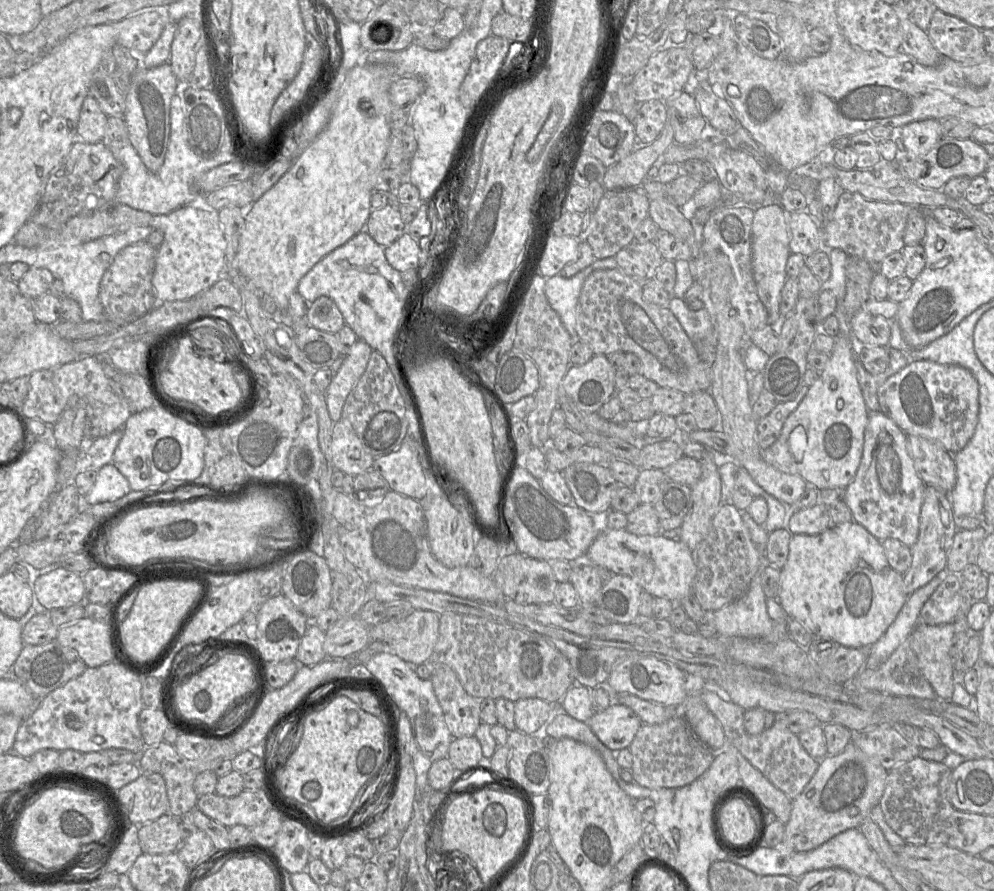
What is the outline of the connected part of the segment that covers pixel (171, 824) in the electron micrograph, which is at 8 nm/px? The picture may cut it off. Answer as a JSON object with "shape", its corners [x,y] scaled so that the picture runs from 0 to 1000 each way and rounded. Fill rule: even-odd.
{"shape":[[[168,912],[139,928],[139,942],[144,957],[169,958],[182,948],[180,919]]]}

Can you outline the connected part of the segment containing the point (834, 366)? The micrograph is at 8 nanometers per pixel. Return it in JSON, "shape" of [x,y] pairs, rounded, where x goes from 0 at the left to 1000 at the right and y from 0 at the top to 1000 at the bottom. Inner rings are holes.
{"shape":[[[845,374],[838,379],[839,389],[830,414],[814,434],[801,460],[793,467],[784,492],[774,503],[766,505],[766,512],[771,520],[789,531],[805,534],[825,551],[833,548],[851,548],[858,540],[868,511],[869,487],[874,469],[862,424],[857,384],[854,378]]]}

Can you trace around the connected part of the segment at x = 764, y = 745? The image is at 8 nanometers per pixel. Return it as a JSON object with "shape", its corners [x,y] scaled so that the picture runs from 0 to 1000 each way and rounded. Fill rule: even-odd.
{"shape":[[[706,773],[702,780],[725,813],[731,833],[737,836],[770,873],[795,897],[800,897],[808,888],[820,869],[825,853],[819,852],[811,844],[803,826],[791,816],[788,802],[782,805],[777,816],[765,824],[756,825],[748,817],[751,798],[748,795],[737,788],[730,788],[720,778],[709,773]]]}

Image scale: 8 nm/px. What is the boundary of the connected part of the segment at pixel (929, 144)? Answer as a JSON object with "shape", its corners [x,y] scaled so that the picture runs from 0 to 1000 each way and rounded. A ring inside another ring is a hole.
{"shape":[[[932,134],[916,137],[903,146],[914,180],[932,174],[947,156],[947,137]]]}

